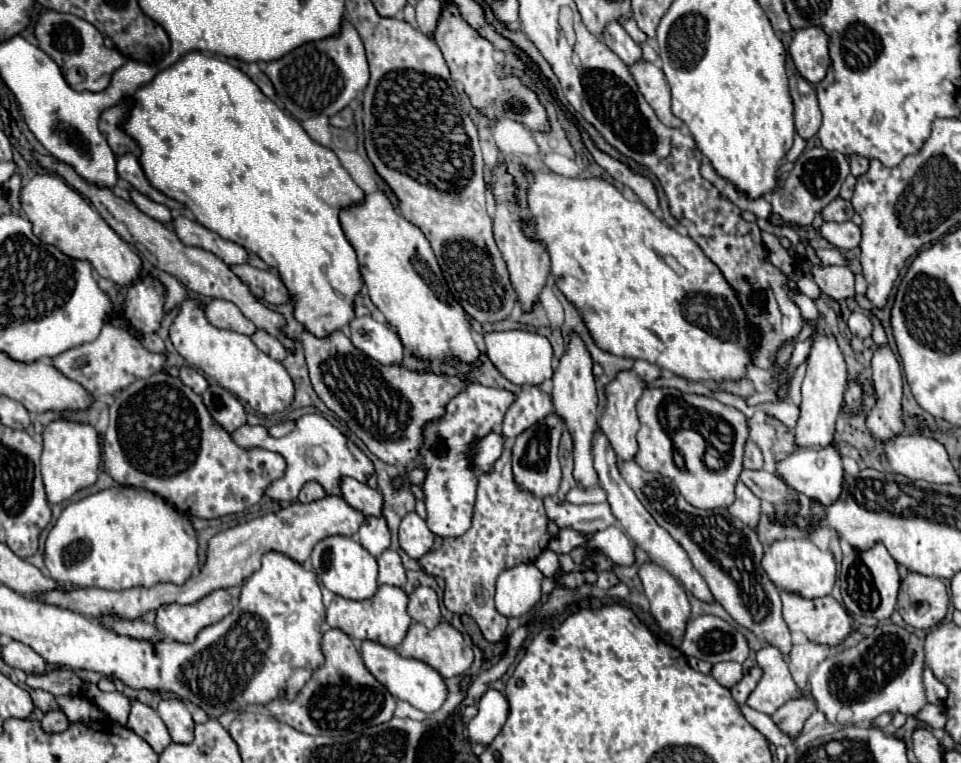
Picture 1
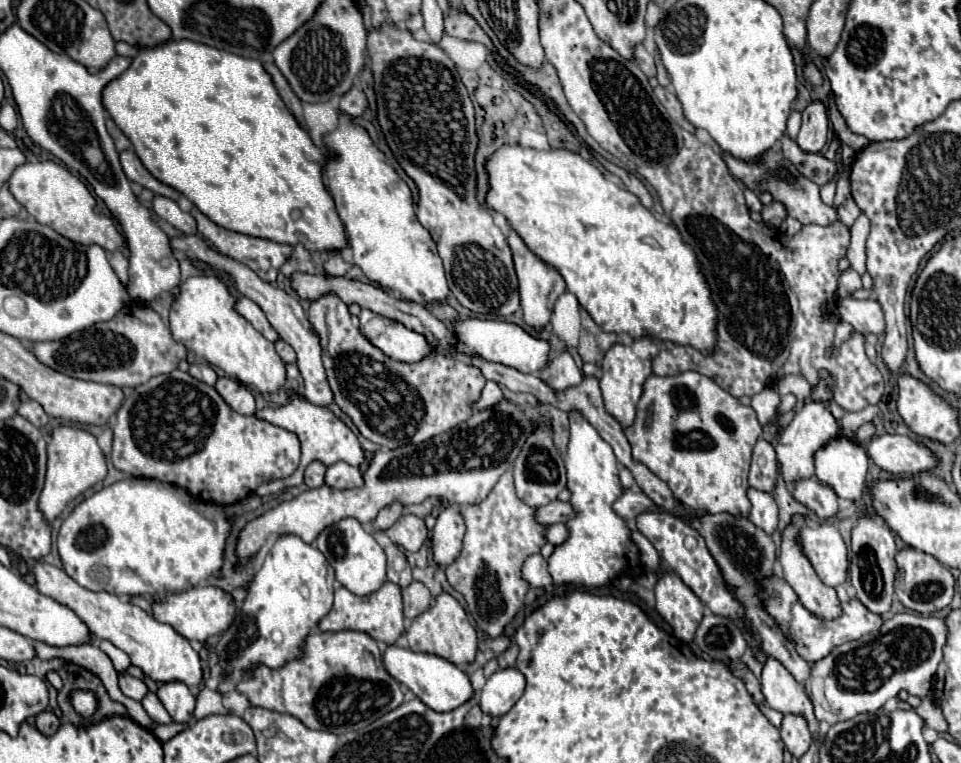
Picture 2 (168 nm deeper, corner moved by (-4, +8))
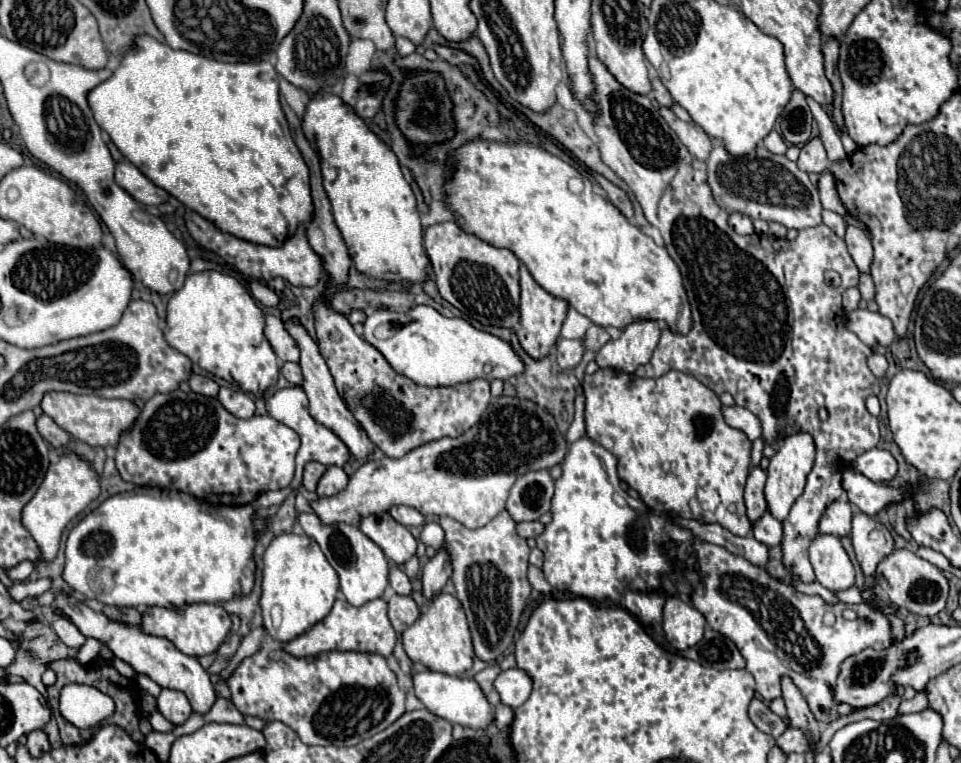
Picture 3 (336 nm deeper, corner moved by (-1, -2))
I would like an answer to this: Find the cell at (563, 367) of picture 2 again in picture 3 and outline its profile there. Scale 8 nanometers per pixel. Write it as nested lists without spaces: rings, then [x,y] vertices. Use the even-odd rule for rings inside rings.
[[[562,339],[562,341],[556,345],[556,361],[558,361],[558,367],[560,367],[562,371],[574,369],[574,367],[580,363],[582,353],[584,353],[584,347],[582,347],[582,341],[580,341],[580,339],[576,339],[576,341]]]

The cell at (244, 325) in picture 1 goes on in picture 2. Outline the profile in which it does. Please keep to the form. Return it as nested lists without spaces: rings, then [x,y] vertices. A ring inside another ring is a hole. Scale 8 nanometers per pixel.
[[[239,297],[235,307],[237,307],[237,311],[239,311],[247,321],[251,321],[251,325],[253,325],[265,339],[269,339],[269,341],[279,341],[277,331],[271,327],[271,323],[267,321],[263,309],[261,309],[257,303],[253,303],[253,301],[247,299],[247,297]]]

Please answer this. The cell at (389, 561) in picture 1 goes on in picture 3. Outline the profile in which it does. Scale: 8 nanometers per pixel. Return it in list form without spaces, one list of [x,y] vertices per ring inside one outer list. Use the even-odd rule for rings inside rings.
[[[390,565],[390,587],[398,593],[398,595],[410,595],[412,593],[412,587],[410,587],[410,579],[406,577],[406,573],[396,567],[396,565]]]

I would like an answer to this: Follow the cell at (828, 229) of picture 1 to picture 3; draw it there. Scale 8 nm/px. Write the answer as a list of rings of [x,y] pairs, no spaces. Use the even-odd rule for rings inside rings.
[[[764,145],[744,157],[732,157],[724,147],[714,147],[708,157],[708,183],[716,203],[728,213],[744,213],[752,219],[776,221],[788,229],[806,229],[820,225],[818,189],[810,183],[808,173],[798,169],[786,155],[774,155]]]

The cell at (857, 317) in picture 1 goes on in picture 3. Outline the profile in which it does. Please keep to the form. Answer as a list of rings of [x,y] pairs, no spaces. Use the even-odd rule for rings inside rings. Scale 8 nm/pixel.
[[[854,309],[848,315],[848,329],[860,337],[862,343],[868,347],[872,345],[890,345],[896,341],[894,329],[890,319],[880,313],[872,313],[868,309]]]

